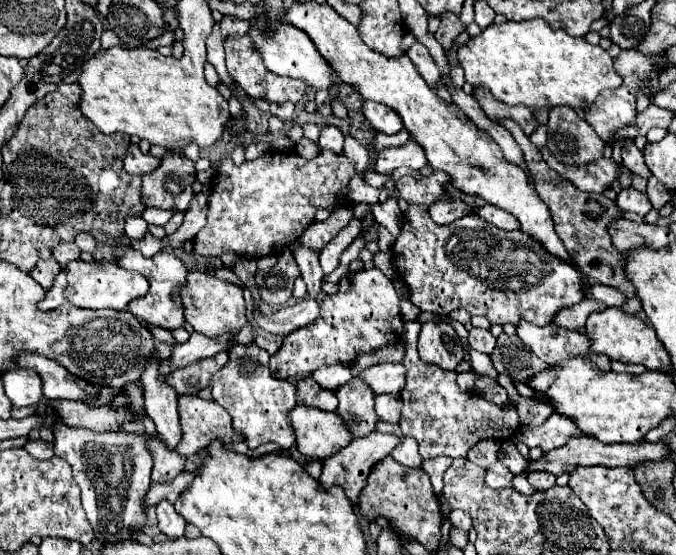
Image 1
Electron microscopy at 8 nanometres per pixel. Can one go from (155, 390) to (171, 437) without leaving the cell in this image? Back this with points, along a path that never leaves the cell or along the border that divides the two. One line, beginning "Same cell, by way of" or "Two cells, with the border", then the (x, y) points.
Same cell, by way of (158, 414)

